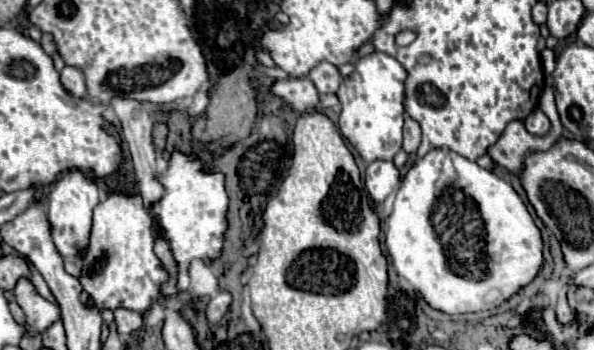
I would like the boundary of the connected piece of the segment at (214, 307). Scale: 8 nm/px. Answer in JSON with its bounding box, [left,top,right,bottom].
[205,292,231,324]

